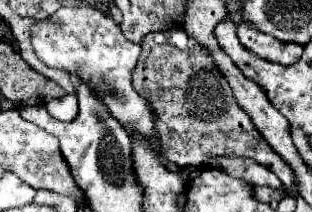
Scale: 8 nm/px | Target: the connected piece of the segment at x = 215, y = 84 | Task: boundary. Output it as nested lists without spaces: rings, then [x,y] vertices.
[[[164,30],[164,44],[156,42],[156,34],[146,34],[140,42],[142,54],[134,70],[134,88],[146,96],[156,112],[156,134],[162,144],[162,156],[178,166],[200,166],[212,156],[246,156],[268,166],[286,188],[296,186],[292,168],[272,152],[270,144],[258,134],[250,116],[236,104],[226,78],[214,68],[206,48],[188,36],[186,46],[168,42],[174,30]]]

